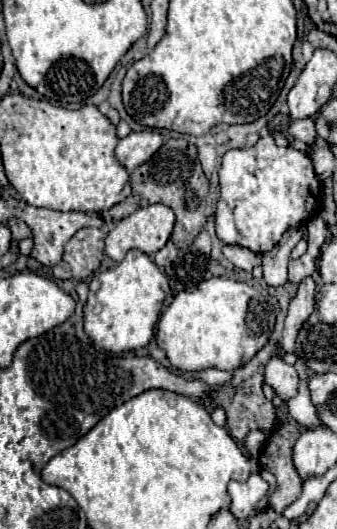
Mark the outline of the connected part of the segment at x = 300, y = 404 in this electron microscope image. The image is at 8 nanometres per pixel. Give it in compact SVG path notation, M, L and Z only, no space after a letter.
M297 358L295 362L295 368L299 372L299 394L293 396L289 402L287 402L287 410L289 410L289 416L305 426L305 428L313 428L313 426L319 426L319 418L317 418L317 410L315 406L311 404L311 398L309 398L309 390L307 390L307 366L301 358Z

